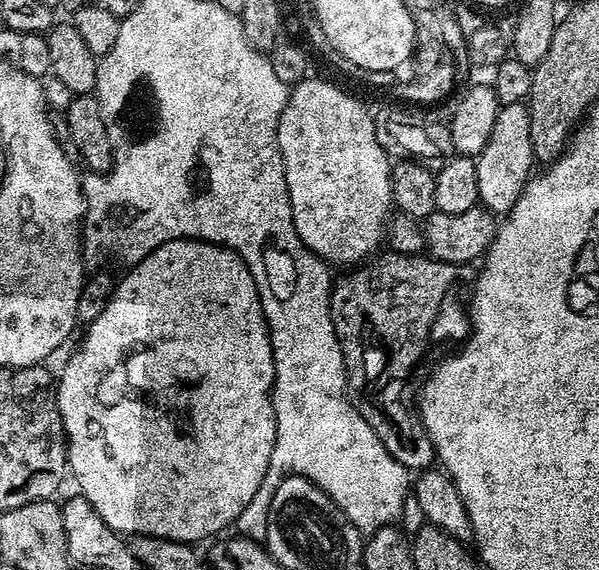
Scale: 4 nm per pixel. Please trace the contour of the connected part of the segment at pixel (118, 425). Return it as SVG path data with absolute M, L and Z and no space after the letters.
M168 240L168 242L167 242L167 243L165 243L165 244L164 244L164 245L163 245L163 246L159 246L159 247L158 247L158 248L156 248L156 249L155 249L155 251L153 251L153 252L152 252L152 253L151 253L151 254L147 254L147 255L146 255L146 256L144 256L144 257L143 257L143 258L142 258L142 260L140 260L140 261L139 261L139 262L138 262L138 263L137 263L137 264L135 264L135 265L132 265L132 267L130 267L130 268L129 268L129 269L128 269L128 271L126 271L126 272L129 272L129 273L127 273L127 274L126 274L126 276L125 276L125 277L123 277L123 278L122 278L122 280L120 280L120 279L118 279L118 280L117 280L117 281L116 281L116 284L115 284L115 287L114 287L114 290L113 290L113 292L112 292L112 296L111 296L111 297L110 297L110 299L109 299L109 300L108 300L108 302L107 302L107 303L106 303L106 306L105 306L105 309L104 309L104 310L102 310L102 313L101 313L101 314L99 314L99 316L98 316L98 317L97 317L97 318L95 318L95 320L94 320L94 321L91 321L91 322L89 322L89 323L88 323L88 324L87 324L87 327L86 327L86 328L85 328L85 329L84 329L84 330L86 330L86 332L85 332L85 341L83 341L83 342L82 342L82 344L81 344L81 352L77 352L77 353L75 353L75 354L74 354L74 356L73 356L73 357L71 357L71 358L70 358L70 360L69 360L69 361L67 361L67 362L66 362L66 364L65 364L65 369L63 369L63 370L62 370L62 372L61 372L61 376L60 376L60 372L59 372L59 379L58 379L58 380L57 380L57 381L56 381L56 384L55 384L55 387L56 387L56 389L57 389L57 409L58 409L58 410L59 410L59 414L60 414L60 415L61 415L61 424L62 424L62 425L63 425L63 427L65 427L65 438L66 438L66 441L67 441L67 468L68 468L68 471L69 471L69 472L70 472L70 473L71 473L71 476L74 476L74 478L75 478L75 479L77 479L77 484L78 484L78 486L79 486L79 487L81 487L81 488L78 488L78 489L79 489L79 492L80 492L80 495L82 495L82 496L85 496L85 497L86 497L86 498L87 498L87 502L91 502L91 506L92 506L92 507L93 507L93 508L94 508L94 510L96 510L96 512L97 512L97 513L98 513L98 514L99 514L99 518L103 518L103 522L104 522L104 523L105 523L105 524L106 524L106 525L107 525L107 527L109 527L109 528L113 528L113 529L114 529L114 530L115 530L115 531L117 531L117 532L119 532L119 533L122 533L122 534L136 534L136 535L138 535L138 536L159 536L159 537L161 537L161 538L163 538L163 539L169 539L169 540L178 540L178 541L184 541L184 542L195 542L195 541L193 541L193 540L201 540L201 539L203 539L203 538L204 538L204 536L213 536L213 535L214 535L214 536L213 536L213 537L216 537L216 536L217 536L217 535L218 535L218 534L221 534L221 533L217 533L217 534L216 534L216 532L221 532L221 531L223 531L223 530L224 530L224 528L225 528L225 527L227 527L227 526L228 526L228 524L229 524L229 527L230 527L230 525L232 525L232 524L233 524L233 523L234 523L234 521L236 521L236 519L237 519L237 515L238 515L238 514L239 514L239 513L241 513L241 511L243 511L243 509L244 509L244 508L245 508L245 507L246 507L246 506L247 506L247 502L251 502L251 498L255 498L255 490L259 490L259 486L260 486L260 485L261 485L261 483L262 483L262 482L263 482L263 478L264 478L264 477L265 477L265 475L266 475L266 474L267 474L267 470L268 470L268 469L269 469L269 463L270 463L270 462L271 462L271 450L272 450L272 449L273 449L273 443L274 443L274 442L275 442L275 438L276 438L276 437L277 437L277 419L276 419L276 418L275 418L275 414L274 414L274 413L273 413L273 397L272 397L272 395L270 395L270 393L272 393L272 390L273 390L273 347L272 347L272 346L271 346L271 342L270 342L270 341L269 341L269 328L268 328L268 326L266 326L266 324L265 324L265 315L264 315L264 314L263 314L263 306L262 306L262 305L261 305L261 299L260 299L260 298L259 298L259 294L258 294L258 293L257 293L257 287L256 287L256 286L255 286L255 282L254 282L254 281L253 281L253 279L252 279L252 278L251 278L251 274L250 274L250 273L249 273L249 268L248 268L248 267L247 267L247 265L246 265L246 264L244 264L244 263L243 263L243 262L242 262L242 260L241 260L241 257L240 257L240 256L238 256L238 255L237 255L237 253L236 253L236 252L234 252L234 251L233 251L233 249L231 249L231 248L223 248L223 247L221 247L221 245L219 245L219 244L208 244L208 243L207 243L207 242L206 242L206 240Z

